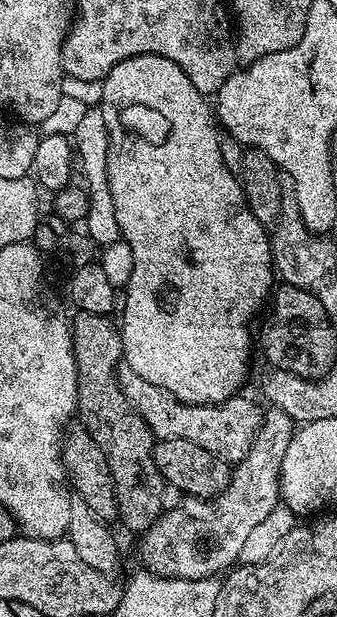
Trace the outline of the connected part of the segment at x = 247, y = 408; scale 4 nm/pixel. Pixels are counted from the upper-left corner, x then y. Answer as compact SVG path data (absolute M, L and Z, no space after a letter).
M128 365L118 366L115 376L119 389L157 439L195 441L195 445L207 449L207 453L215 453L215 457L227 464L240 463L253 444L257 430L261 428L262 408L259 409L251 400L244 399L244 394L238 393L221 403L184 403L167 393L167 389L159 389L159 385L143 381L143 377L139 377L139 373L135 373L135 369Z

